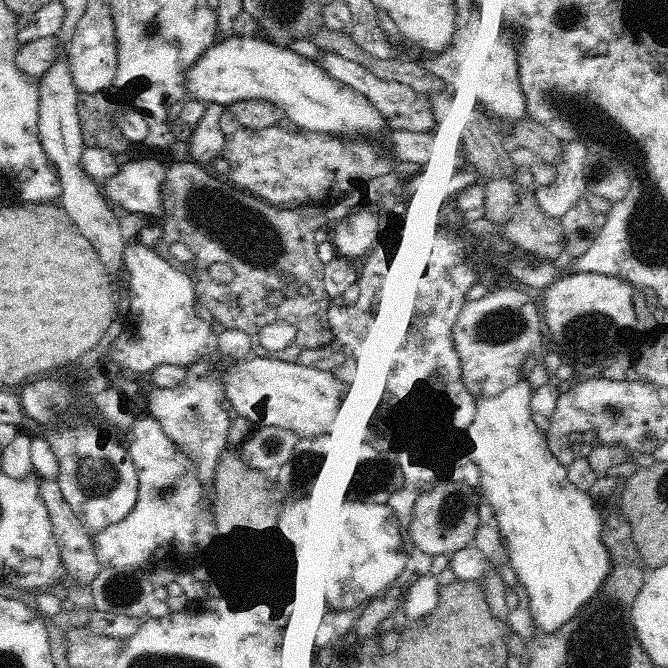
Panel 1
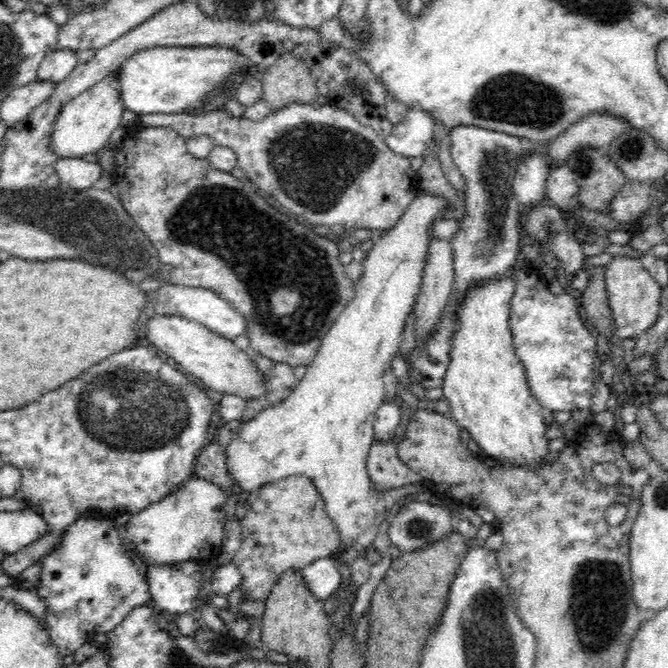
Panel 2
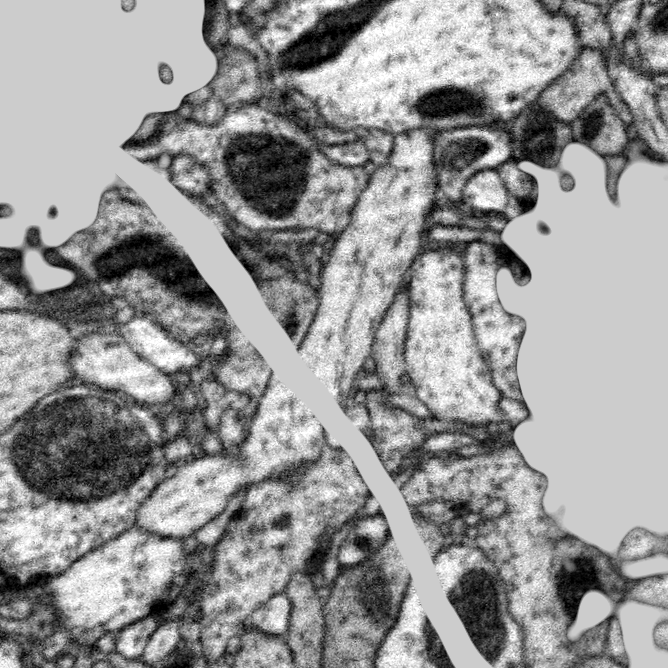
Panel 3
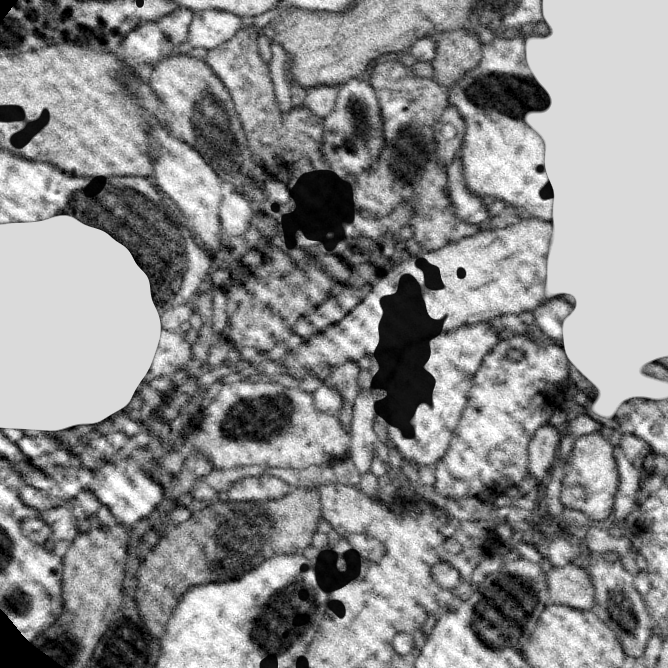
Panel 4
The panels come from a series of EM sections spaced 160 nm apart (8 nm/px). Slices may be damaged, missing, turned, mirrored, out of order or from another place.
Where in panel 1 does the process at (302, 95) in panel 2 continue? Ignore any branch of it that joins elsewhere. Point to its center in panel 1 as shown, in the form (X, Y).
(257, 114)

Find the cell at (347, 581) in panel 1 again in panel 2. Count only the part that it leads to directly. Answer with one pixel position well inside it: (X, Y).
(325, 429)

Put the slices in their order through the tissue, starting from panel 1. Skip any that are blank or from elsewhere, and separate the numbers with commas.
1, 2, 3, 4

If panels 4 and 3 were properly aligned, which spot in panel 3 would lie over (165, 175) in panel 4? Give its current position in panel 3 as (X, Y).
(69, 364)

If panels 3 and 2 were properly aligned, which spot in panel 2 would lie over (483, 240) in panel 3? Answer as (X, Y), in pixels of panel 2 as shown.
(520, 244)

